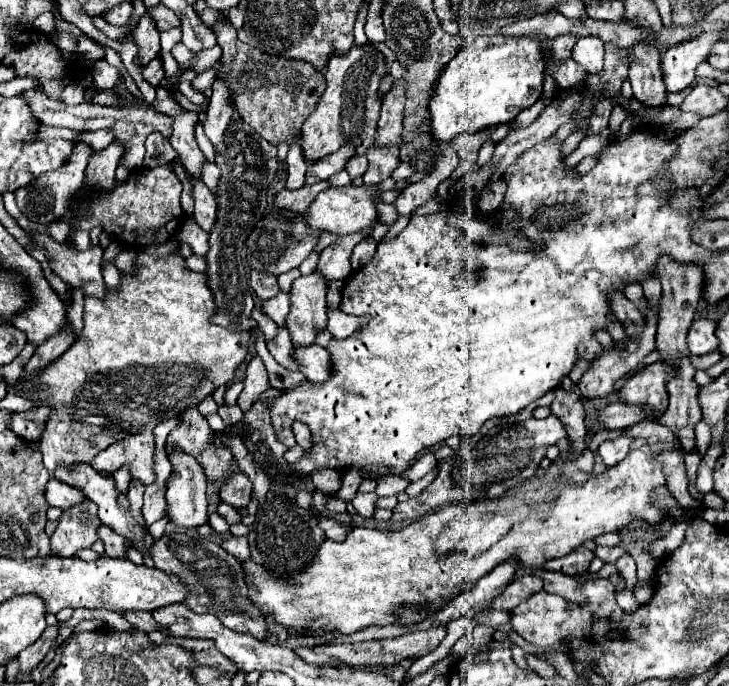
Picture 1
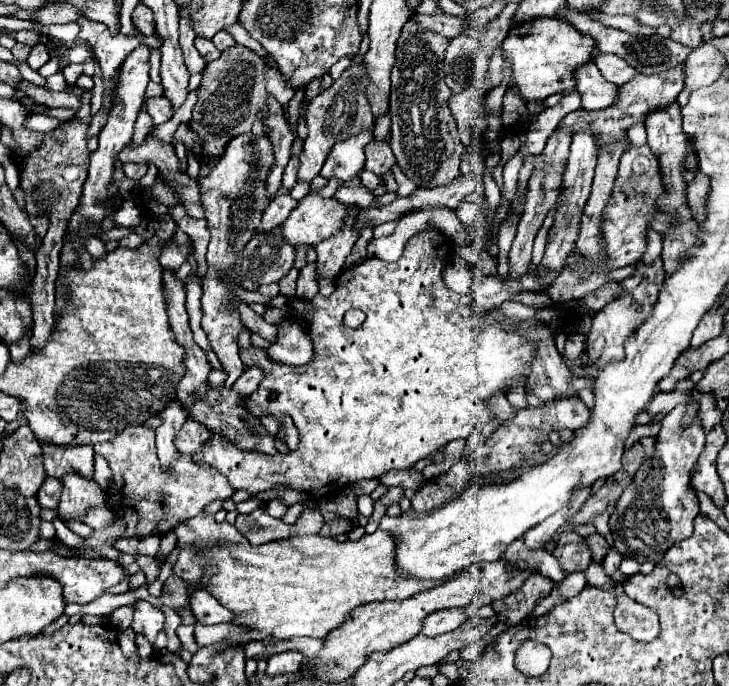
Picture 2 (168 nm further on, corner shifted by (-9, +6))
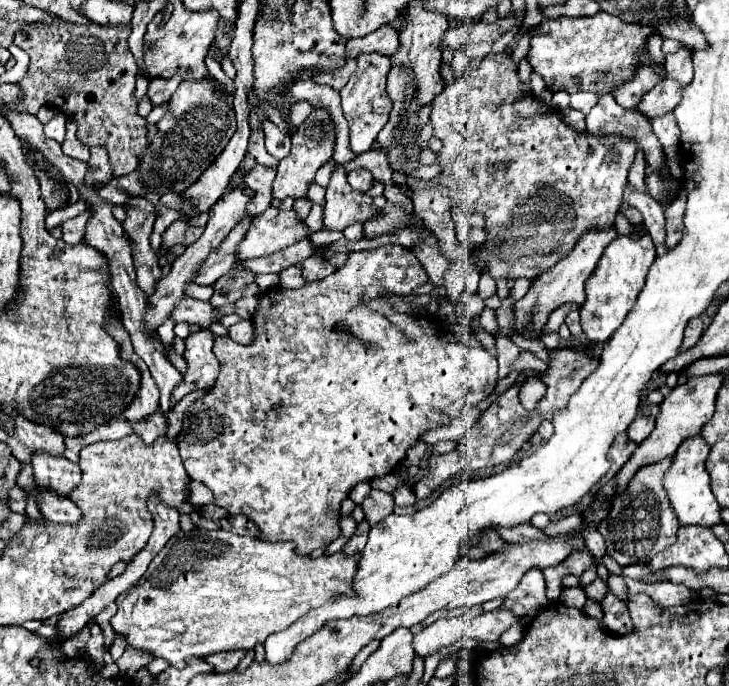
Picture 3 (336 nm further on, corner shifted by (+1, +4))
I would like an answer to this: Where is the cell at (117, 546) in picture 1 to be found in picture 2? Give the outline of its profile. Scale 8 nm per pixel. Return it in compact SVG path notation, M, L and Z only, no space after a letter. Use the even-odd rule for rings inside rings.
M89 508L87 516L83 516L83 522L87 526L91 526L93 530L101 530L107 526L107 522L113 520L113 512L111 510L103 510L103 508Z

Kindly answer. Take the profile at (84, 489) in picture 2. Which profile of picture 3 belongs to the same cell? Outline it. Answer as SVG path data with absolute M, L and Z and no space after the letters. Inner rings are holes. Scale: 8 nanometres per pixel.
M33 454L33 472L37 486L59 496L69 496L81 482L81 468L67 458Z

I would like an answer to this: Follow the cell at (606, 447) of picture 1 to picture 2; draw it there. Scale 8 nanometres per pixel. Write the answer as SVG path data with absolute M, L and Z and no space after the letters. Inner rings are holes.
M635 426L633 430L631 430L631 434L629 434L629 438L627 438L627 444L625 444L625 448L629 448L629 446L633 446L639 438L643 438L643 436L649 436L651 434L651 426Z

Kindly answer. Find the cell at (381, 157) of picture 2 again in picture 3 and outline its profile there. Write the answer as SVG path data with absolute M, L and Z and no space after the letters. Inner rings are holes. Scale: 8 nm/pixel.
M359 168L359 170L351 172L351 174L347 176L347 180L349 180L349 184L353 186L353 190L365 192L365 190L369 190L371 184L373 184L373 174L371 174L369 170L365 170L365 168Z

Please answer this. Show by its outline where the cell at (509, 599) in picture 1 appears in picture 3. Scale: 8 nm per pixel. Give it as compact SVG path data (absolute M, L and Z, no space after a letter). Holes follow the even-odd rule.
M529 570L521 584L503 600L503 608L511 610L515 616L535 618L549 604L545 596L545 580L541 570Z

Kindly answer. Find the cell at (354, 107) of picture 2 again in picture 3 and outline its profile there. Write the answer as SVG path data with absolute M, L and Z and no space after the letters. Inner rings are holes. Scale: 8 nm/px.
M315 108L293 134L291 154L279 162L277 176L273 182L273 196L279 200L287 196L303 198L307 194L307 186L313 180L315 172L333 156L333 146L335 146L335 124L325 108Z

